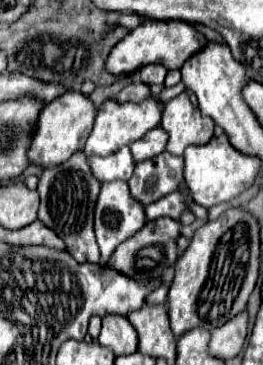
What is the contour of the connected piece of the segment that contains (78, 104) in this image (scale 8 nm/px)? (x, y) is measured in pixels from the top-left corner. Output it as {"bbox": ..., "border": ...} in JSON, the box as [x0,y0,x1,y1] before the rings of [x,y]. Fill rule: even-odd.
{"bbox":[29,91,97,167],"border":[[[65,91],[61,97],[47,103],[41,109],[41,115],[35,125],[35,133],[29,149],[29,161],[43,167],[53,167],[67,161],[75,151],[83,147],[87,135],[91,133],[95,115],[97,115],[95,105],[91,103],[89,97],[85,97],[79,91]]]}

